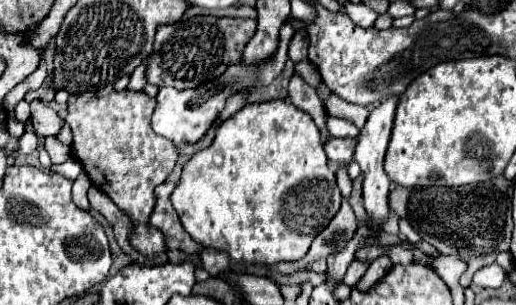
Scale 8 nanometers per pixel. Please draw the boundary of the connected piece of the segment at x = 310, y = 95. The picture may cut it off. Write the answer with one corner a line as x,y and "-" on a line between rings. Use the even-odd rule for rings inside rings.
293,75
291,83
289,83
289,99
291,99
291,103
295,107
307,111
313,117
315,125
321,131
321,137
327,141
329,139
329,131
327,131
327,117
329,115
327,115
327,111
325,111
325,107
321,103
321,99
317,97
315,89
309,87
301,77

